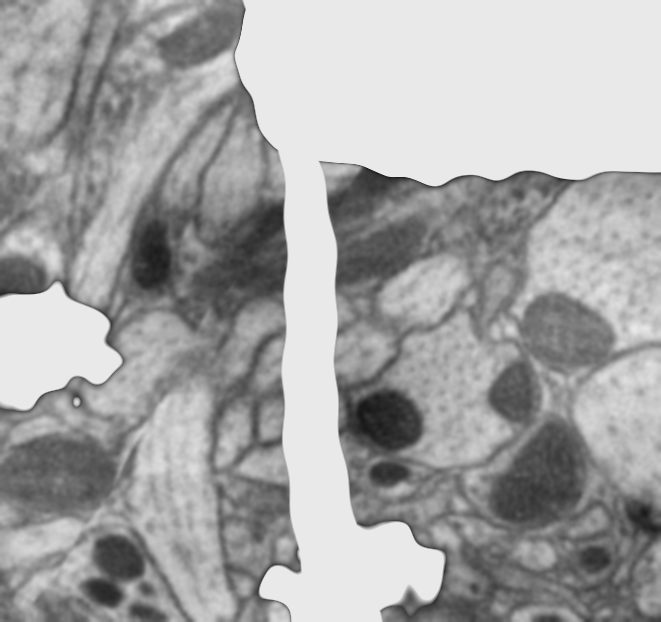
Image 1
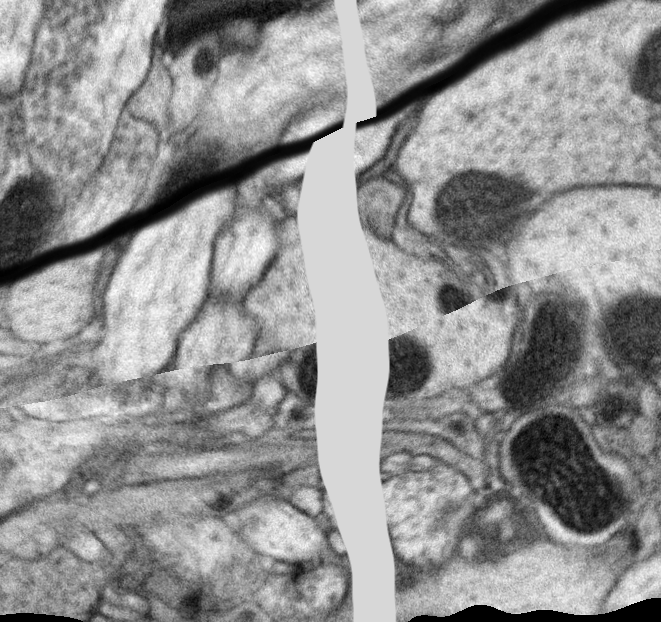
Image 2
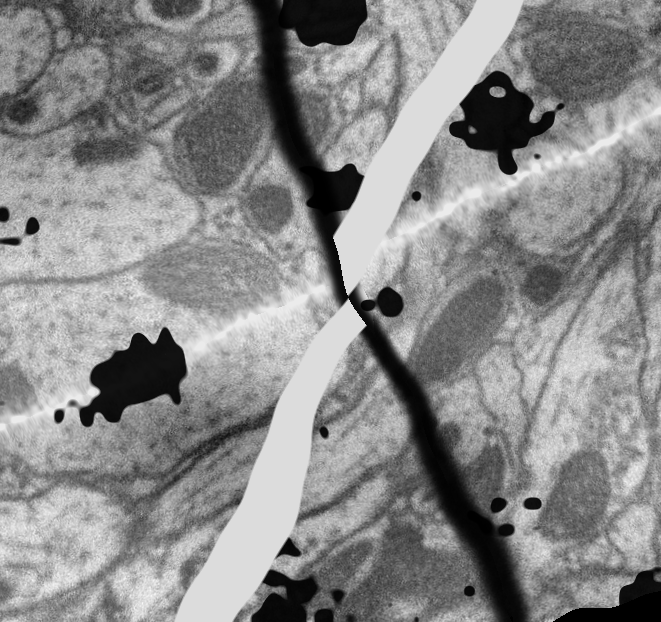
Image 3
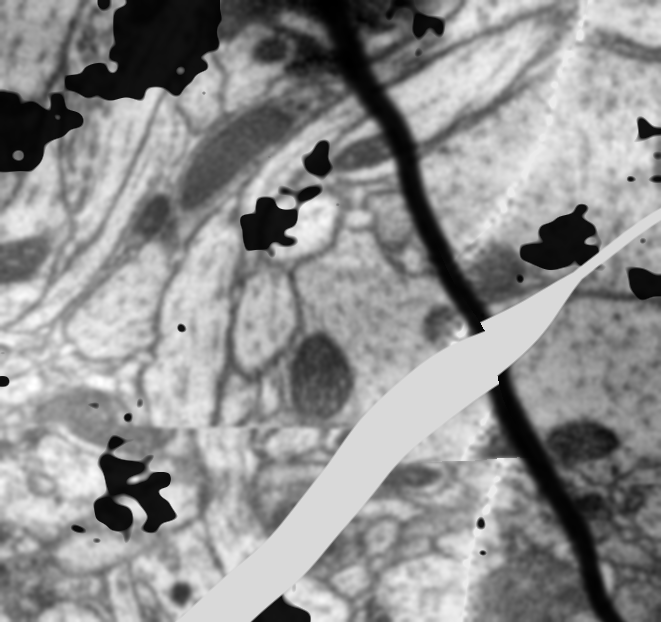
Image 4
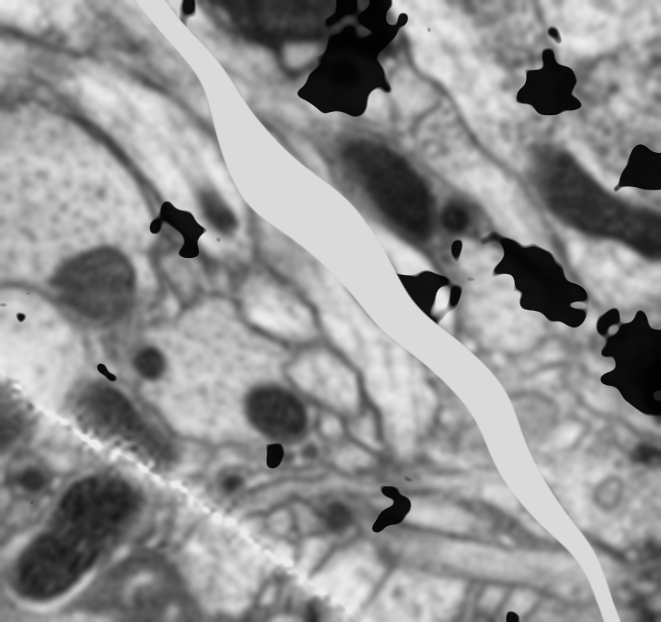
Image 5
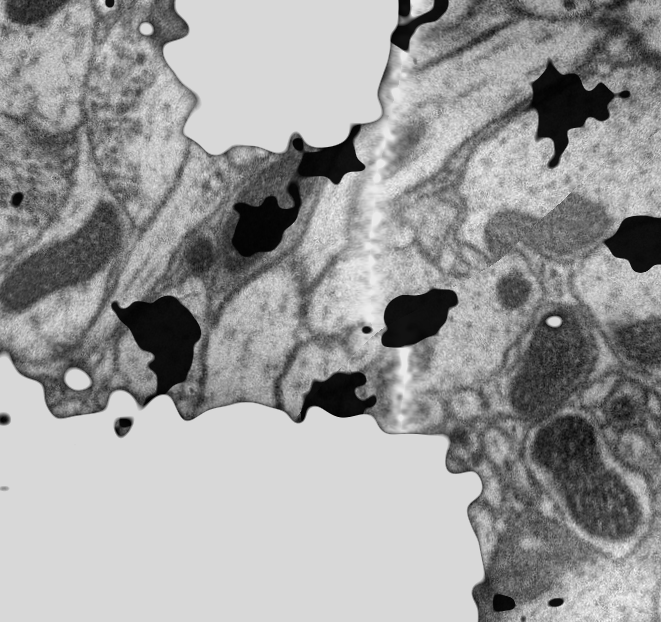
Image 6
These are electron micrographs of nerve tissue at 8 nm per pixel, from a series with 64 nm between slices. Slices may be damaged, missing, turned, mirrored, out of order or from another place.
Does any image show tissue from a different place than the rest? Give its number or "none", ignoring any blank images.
none

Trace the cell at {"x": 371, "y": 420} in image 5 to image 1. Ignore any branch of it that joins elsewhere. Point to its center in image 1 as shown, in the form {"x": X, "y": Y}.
{"x": 236, "y": 435}

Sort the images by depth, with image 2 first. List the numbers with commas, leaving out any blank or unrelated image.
2, 5, 6, 4, 3, 1

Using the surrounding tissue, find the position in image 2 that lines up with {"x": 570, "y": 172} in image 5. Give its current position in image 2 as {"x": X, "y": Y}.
{"x": 10, "y": 212}

